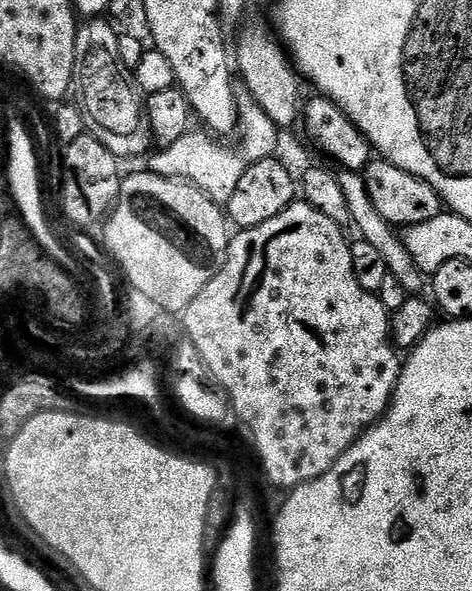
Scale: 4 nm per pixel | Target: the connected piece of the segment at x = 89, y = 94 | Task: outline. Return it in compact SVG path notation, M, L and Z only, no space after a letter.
M98 16L78 25L73 85L78 98L76 101L85 118L86 131L102 142L117 159L132 160L150 153L151 138L148 133L137 134L141 126L143 130L147 114L143 109L142 95L131 77L130 67L121 63L119 34L113 31L112 24L108 17Z

